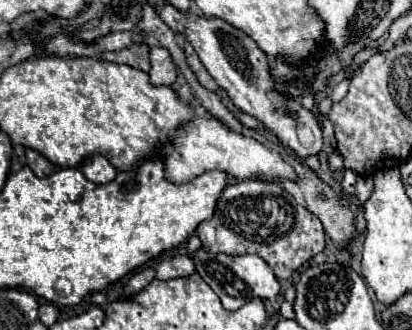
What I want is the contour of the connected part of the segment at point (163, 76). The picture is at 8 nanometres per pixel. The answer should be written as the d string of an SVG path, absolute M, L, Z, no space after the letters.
M154 45L150 49L150 81L154 85L172 85L176 81L176 65L168 53L166 47L162 45Z

